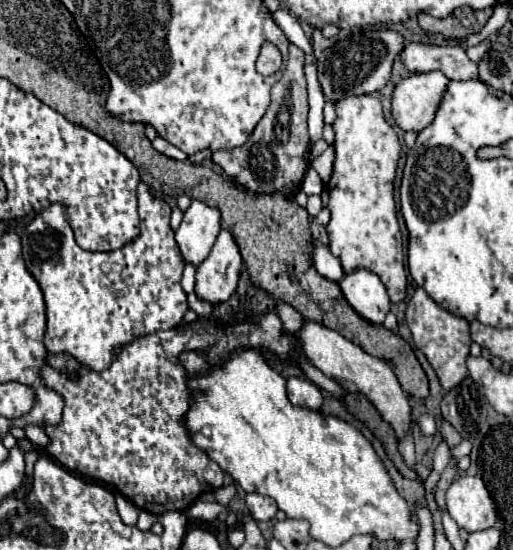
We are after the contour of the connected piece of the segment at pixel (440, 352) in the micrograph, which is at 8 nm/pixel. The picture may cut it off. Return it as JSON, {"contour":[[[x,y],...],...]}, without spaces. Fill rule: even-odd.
{"contour":[[[422,288],[414,292],[414,296],[408,302],[406,308],[406,322],[412,332],[414,344],[426,354],[428,362],[432,364],[440,384],[444,390],[452,390],[452,386],[460,384],[468,370],[466,370],[466,358],[470,350],[470,334],[468,334],[468,322],[464,318],[458,318],[446,310],[442,310]]]}

